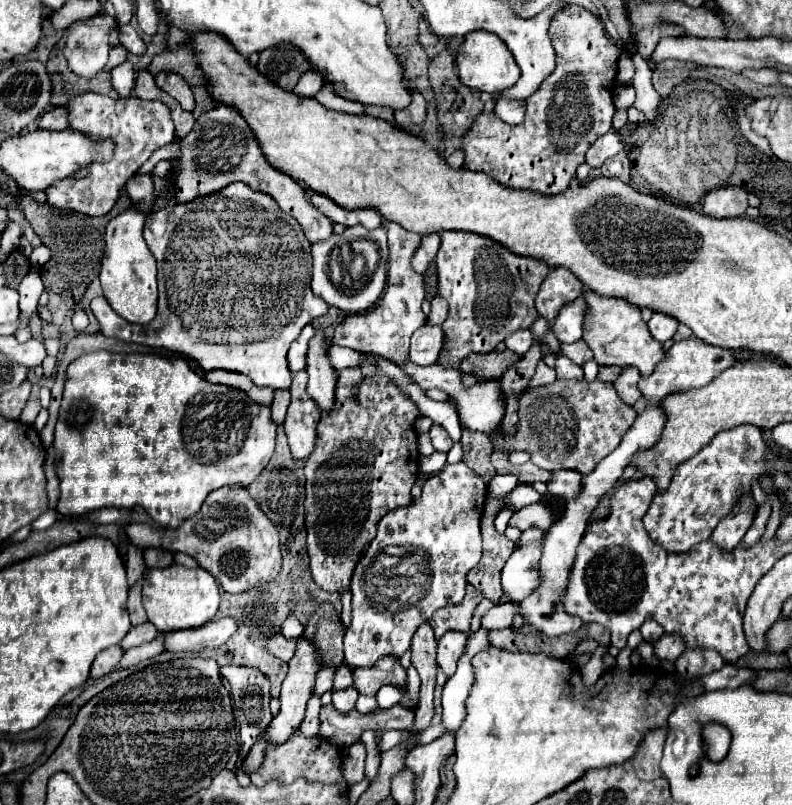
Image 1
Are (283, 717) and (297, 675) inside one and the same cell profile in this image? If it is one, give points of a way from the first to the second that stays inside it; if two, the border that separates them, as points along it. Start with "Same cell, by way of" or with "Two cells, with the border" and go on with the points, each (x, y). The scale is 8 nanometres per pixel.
Same cell, by way of (294, 697)

